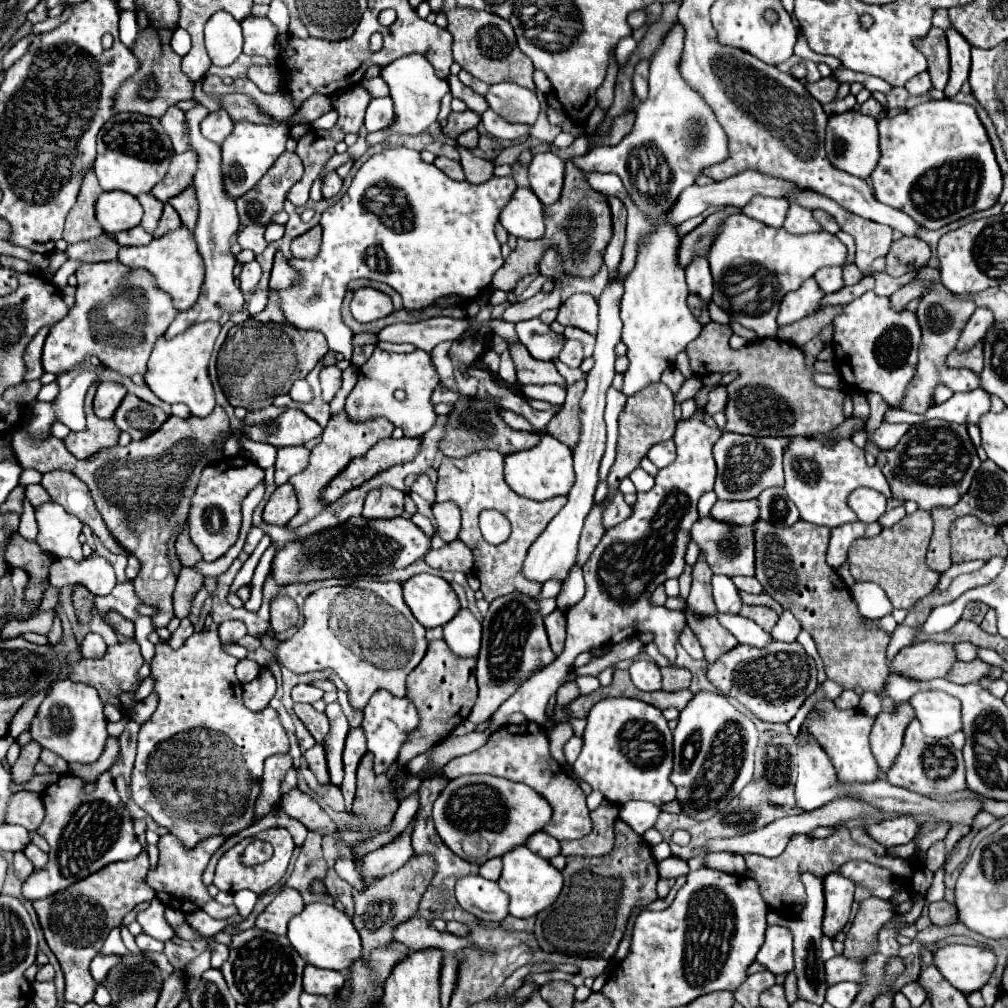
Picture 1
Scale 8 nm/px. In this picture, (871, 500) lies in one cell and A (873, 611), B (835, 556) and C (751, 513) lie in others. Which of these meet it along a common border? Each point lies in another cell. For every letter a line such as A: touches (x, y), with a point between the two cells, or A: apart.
A: apart
B: touches (867, 522)
C: apart

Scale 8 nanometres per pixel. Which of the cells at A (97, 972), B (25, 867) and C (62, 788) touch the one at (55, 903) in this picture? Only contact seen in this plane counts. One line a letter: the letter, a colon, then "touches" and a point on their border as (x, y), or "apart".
A: touches (90, 971)
B: apart
C: touches (88, 875)

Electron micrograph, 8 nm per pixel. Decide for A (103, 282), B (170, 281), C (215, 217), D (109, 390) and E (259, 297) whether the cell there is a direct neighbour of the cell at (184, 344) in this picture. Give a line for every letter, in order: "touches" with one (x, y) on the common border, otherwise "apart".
A: touches (151, 352)
B: apart
C: touches (189, 327)
D: apart
E: apart

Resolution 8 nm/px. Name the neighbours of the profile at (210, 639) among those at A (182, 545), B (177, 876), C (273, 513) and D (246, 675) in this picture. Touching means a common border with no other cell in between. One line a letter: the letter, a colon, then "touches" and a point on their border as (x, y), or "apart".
A: apart
B: touches (198, 841)
C: apart
D: touches (236, 675)

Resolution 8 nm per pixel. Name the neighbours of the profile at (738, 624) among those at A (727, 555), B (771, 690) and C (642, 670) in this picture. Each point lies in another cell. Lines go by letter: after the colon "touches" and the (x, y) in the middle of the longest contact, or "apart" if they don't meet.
A: apart
B: touches (754, 645)
C: apart

